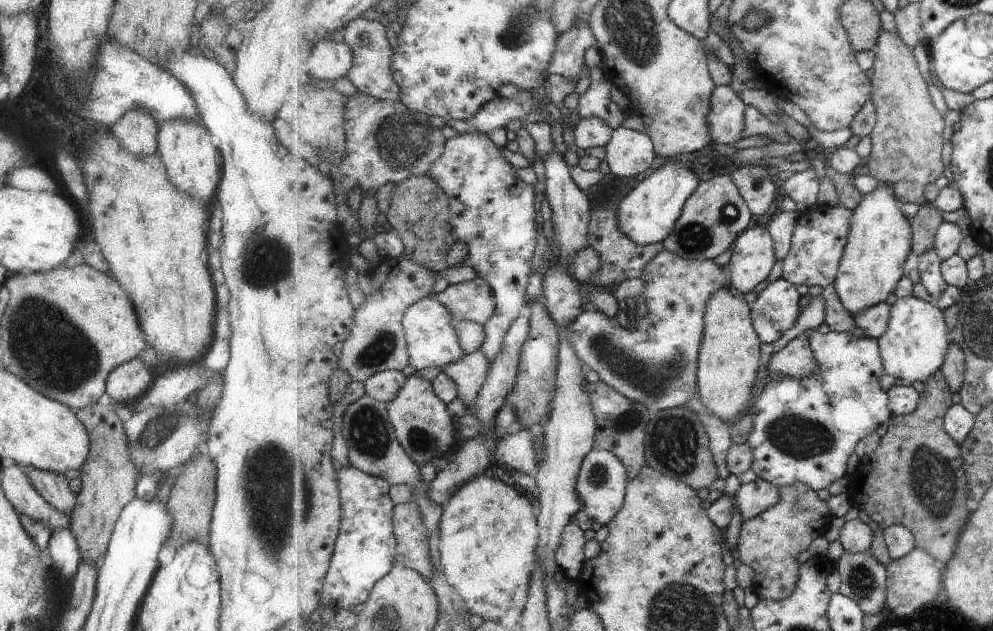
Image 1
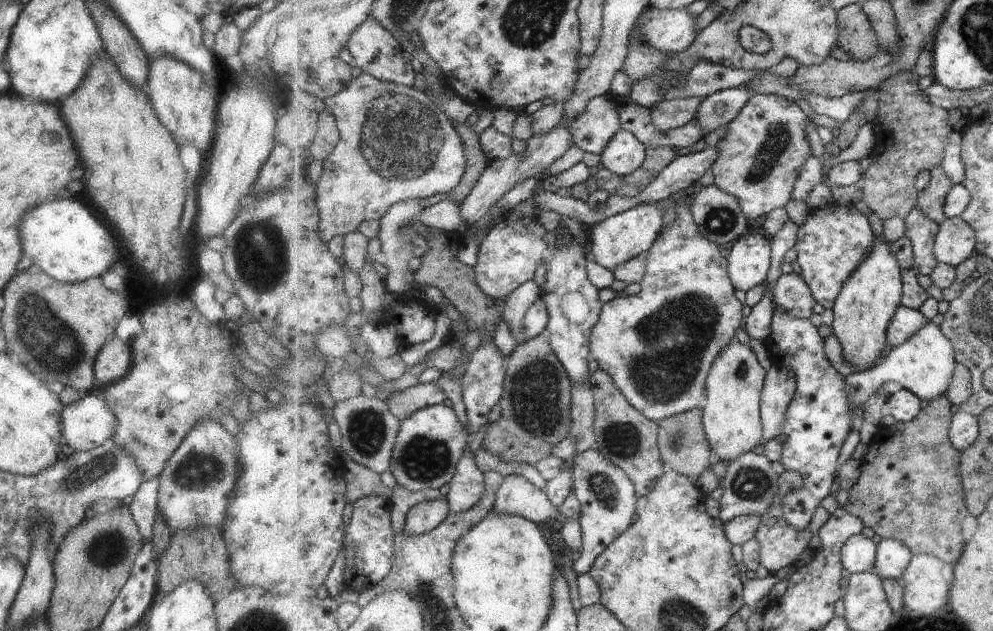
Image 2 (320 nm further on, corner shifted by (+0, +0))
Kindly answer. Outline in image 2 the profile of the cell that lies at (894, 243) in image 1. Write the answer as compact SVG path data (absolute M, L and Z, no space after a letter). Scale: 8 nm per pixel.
M875 236L873 248L863 264L843 284L843 290L833 309L836 315L832 326L833 334L843 346L845 360L851 362L860 372L873 368L881 360L881 354L888 343L887 334L891 320L899 306L902 306L903 288L901 268L889 242Z

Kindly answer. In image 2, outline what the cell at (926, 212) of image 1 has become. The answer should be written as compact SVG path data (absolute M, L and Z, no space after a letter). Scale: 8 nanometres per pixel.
M941 165L935 166L930 172L932 182L926 190L919 191L918 207L925 216L929 216L941 227L948 217L944 212L944 205L951 188L954 186Z

